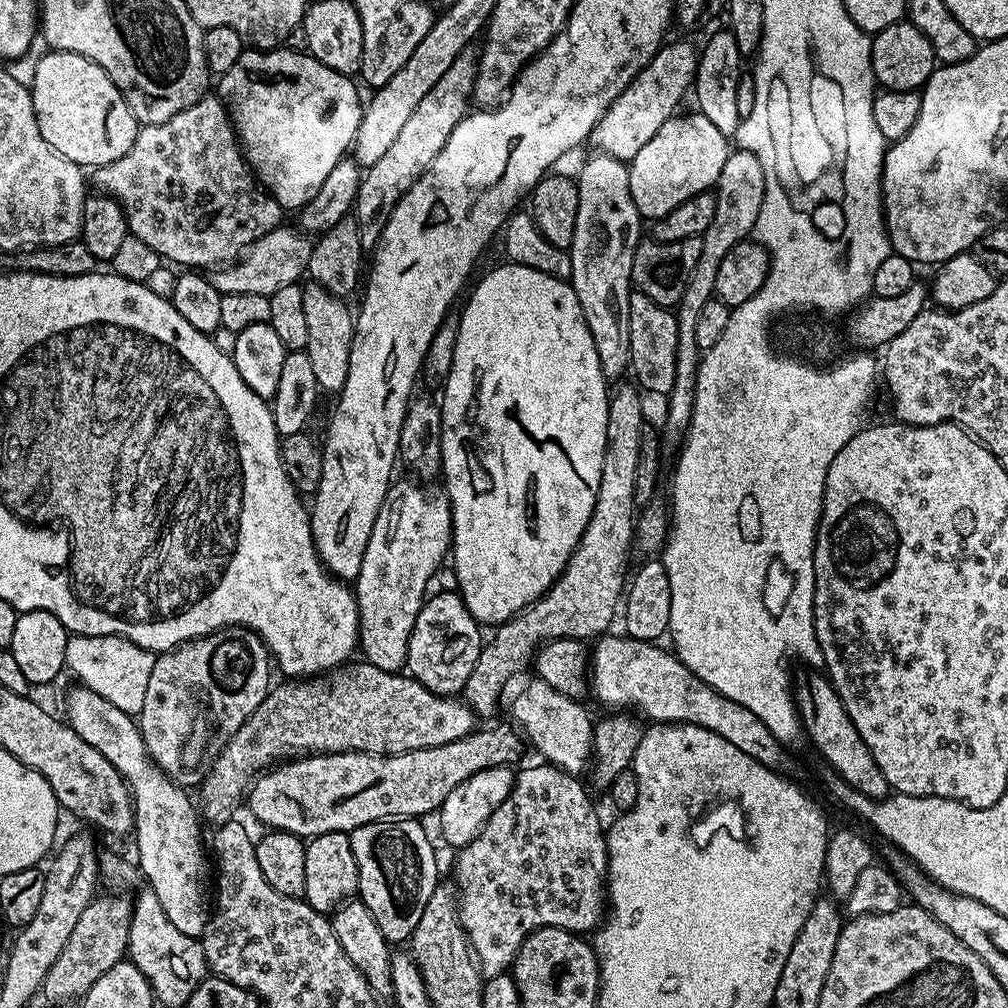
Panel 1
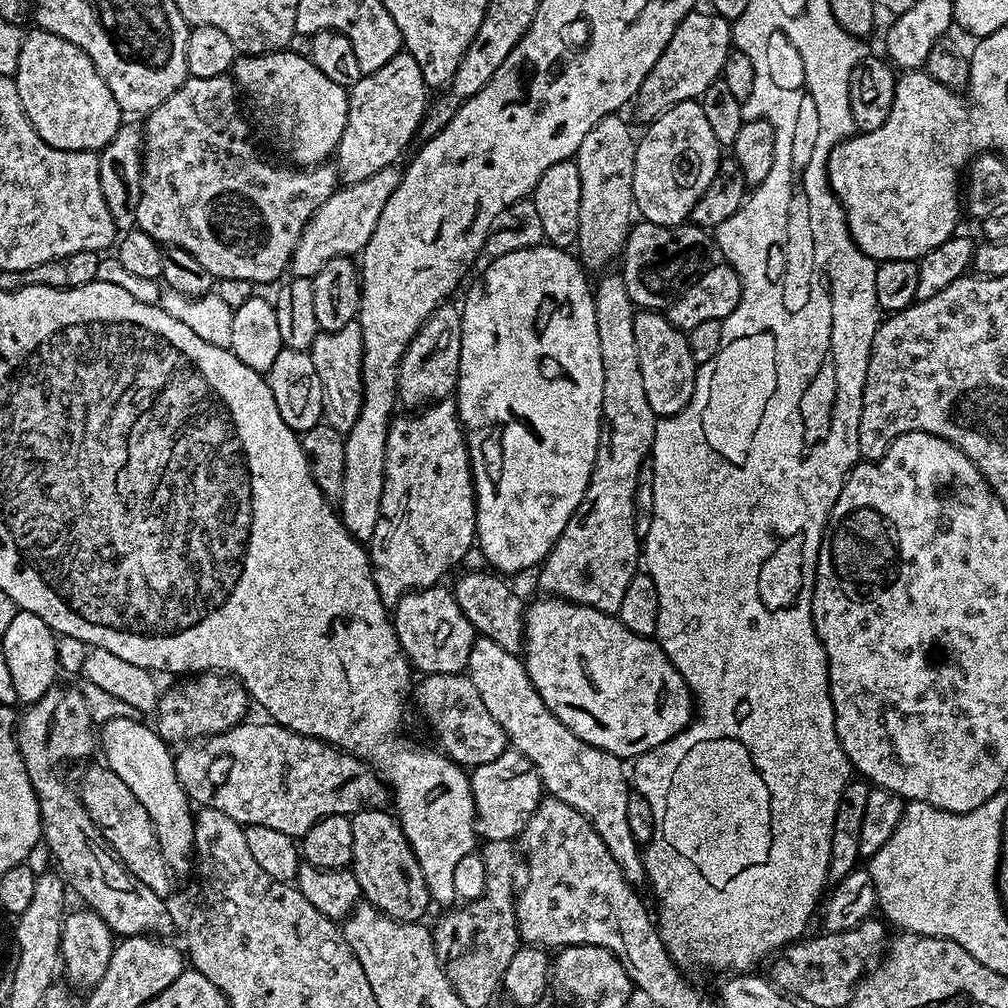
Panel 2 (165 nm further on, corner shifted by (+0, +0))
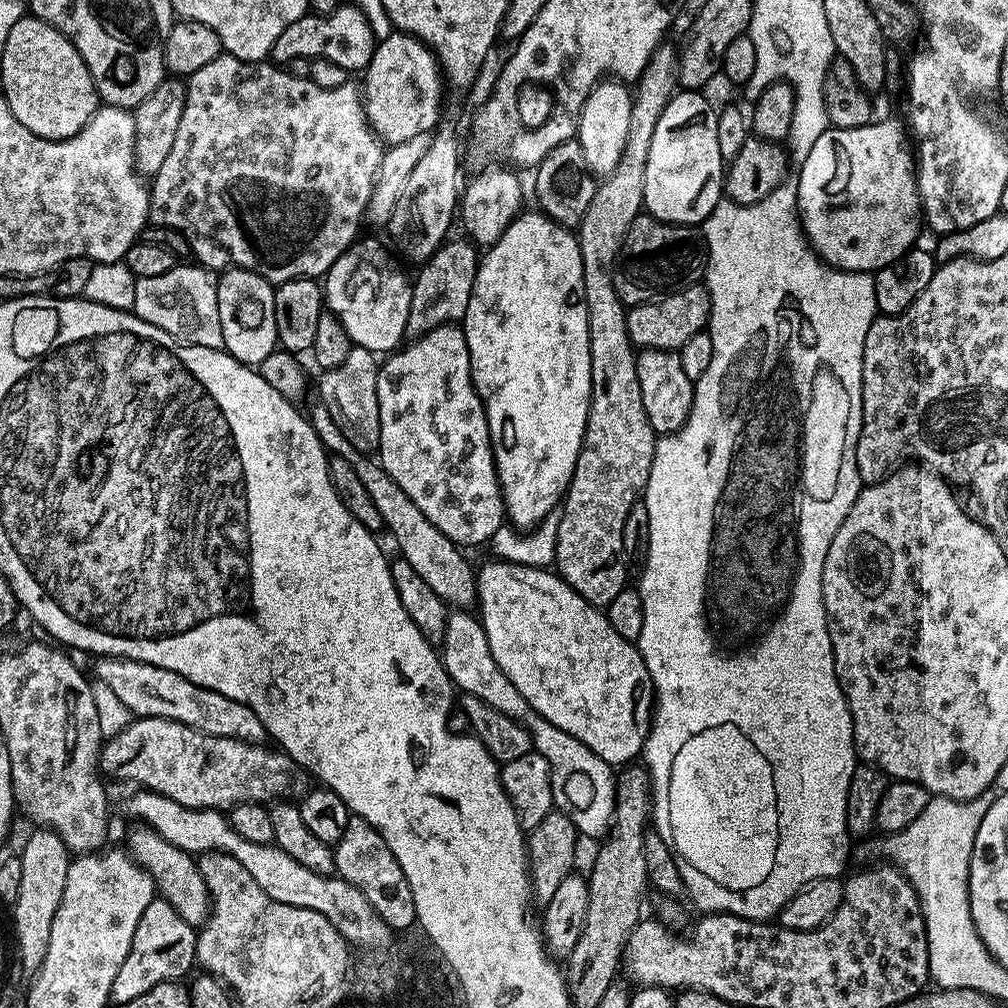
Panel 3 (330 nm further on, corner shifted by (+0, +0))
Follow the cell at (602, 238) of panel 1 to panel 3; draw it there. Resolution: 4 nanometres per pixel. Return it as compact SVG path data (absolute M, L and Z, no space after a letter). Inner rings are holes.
M605 78L592 87L582 106L575 139L581 144L582 158L593 177L606 177L612 173L614 166L618 166L618 158L626 148L626 134L630 134L632 97L633 93L625 81Z

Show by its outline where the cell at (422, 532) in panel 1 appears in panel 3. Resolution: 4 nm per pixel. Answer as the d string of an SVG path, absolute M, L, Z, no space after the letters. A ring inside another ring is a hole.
M455 323L438 326L426 334L409 339L403 347L391 353L385 360L388 361L383 361L380 364L380 373L378 374L379 464L384 467L386 474L390 474L390 478L394 478L394 482L398 482L398 486L402 486L402 490L410 498L410 502L414 502L414 506L418 506L418 510L422 510L422 514L426 514L426 518L430 518L430 522L434 522L434 526L438 526L438 530L442 530L442 534L446 534L446 538L453 540L457 546L465 546L464 544L487 545L496 531L505 523L506 513L504 511L504 495L500 492L500 479L496 473L496 459L492 453L486 410L472 381L470 350L464 337L463 327L457 326Z

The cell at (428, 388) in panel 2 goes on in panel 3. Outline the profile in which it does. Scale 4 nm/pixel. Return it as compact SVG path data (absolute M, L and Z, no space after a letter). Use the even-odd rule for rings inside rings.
M452 238L441 244L435 254L422 264L419 269L421 272L412 280L407 330L409 337L421 336L443 324L463 321L466 310L472 307L470 294L474 286L477 263L477 245L467 238Z

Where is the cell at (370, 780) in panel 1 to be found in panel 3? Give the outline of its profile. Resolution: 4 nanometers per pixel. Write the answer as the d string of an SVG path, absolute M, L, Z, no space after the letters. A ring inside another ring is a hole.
M141 716L133 719L132 723L126 726L126 730L103 741L98 768L109 781L129 780L130 783L136 784L132 786L157 792L166 798L174 798L174 802L178 802L184 808L227 810L242 802L264 804L277 798L292 798L295 797L292 795L296 791L299 793L305 787L303 784L306 776L300 765L294 763L285 752L268 747L264 744L247 744L234 738L218 738L166 718Z

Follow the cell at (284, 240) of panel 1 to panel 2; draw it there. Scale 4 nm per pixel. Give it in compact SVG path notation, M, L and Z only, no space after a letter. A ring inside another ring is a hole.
M393 166L378 170L378 174L370 174L370 178L357 184L337 187L304 227L304 233L300 235L300 241L292 255L291 275L296 278L311 278L318 274L318 270L322 270L322 266L326 266L326 262L330 262L330 258L352 258L363 253L366 242L370 242L370 234L374 234L378 218L382 218L382 210L386 202L390 202L390 194L394 194L401 175L401 169Z

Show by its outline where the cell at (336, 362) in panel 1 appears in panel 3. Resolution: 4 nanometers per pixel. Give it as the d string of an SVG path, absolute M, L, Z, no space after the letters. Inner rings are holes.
M354 346L346 354L342 366L327 369L320 380L319 399L330 410L330 418L346 434L346 442L358 451L372 454L380 446L380 419L378 418L378 374L380 364L377 353Z

